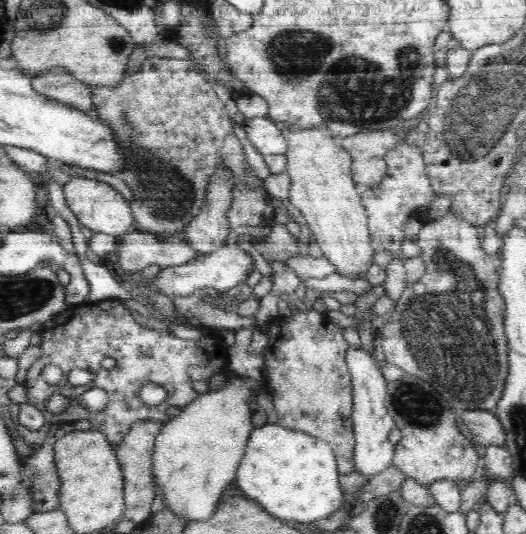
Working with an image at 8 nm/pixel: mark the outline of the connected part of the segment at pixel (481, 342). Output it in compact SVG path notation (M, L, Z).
M446 211L444 215L436 219L424 220L419 234L414 242L421 249L420 257L426 264L424 275L416 283L408 282L401 297L395 302L395 307L387 314L387 322L381 330L382 349L385 353L385 361L402 368L404 373L419 377L423 382L431 385L438 394L448 400L448 403L458 414L464 410L482 409L493 410L500 401L502 391L505 389L506 376L509 374L508 347L506 347L506 335L504 335L505 300L500 292L500 269L499 253L488 256L480 244L482 233L478 233L478 226L472 225L464 219L458 219L458 215L451 215Z

